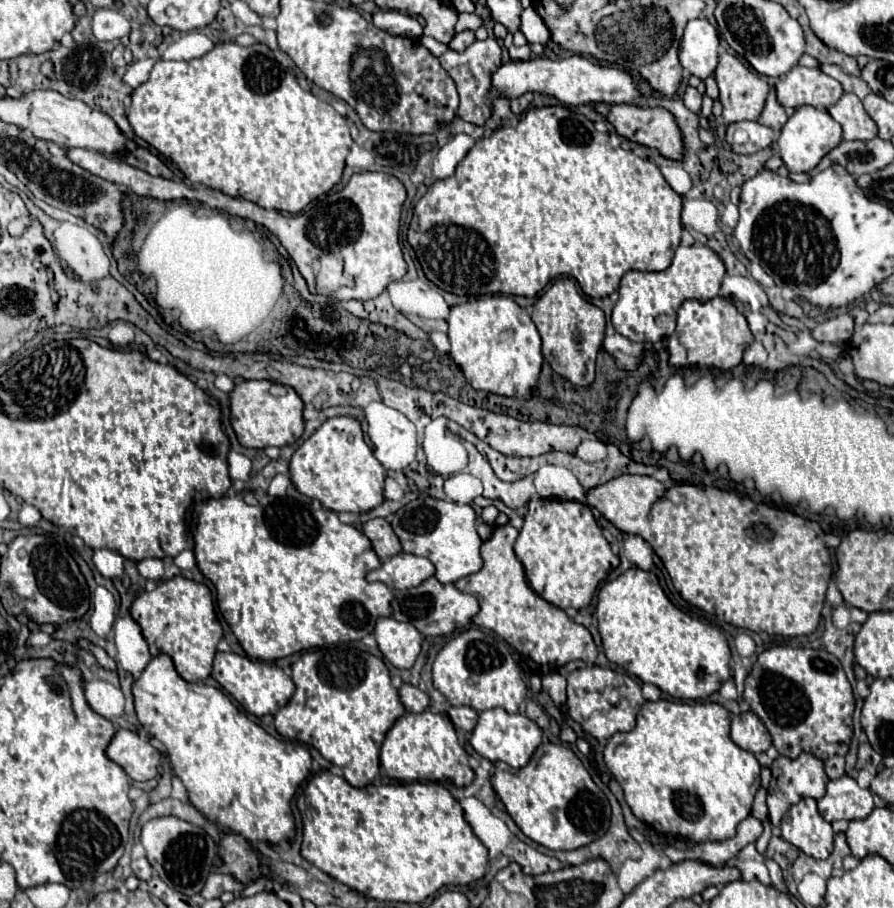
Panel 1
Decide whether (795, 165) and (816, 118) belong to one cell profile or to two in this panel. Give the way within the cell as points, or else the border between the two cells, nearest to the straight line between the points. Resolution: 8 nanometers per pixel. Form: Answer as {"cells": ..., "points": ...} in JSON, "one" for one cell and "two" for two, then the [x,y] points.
{"cells":"one","points":[[797,162]]}

